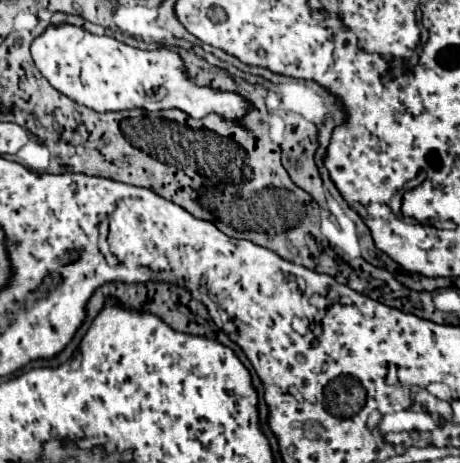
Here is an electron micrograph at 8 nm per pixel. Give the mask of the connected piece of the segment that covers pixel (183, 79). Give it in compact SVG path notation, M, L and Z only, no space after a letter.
M73 24L47 26L47 30L33 40L31 56L37 70L55 90L95 112L177 108L197 120L213 112L223 120L241 126L243 118L253 108L253 104L237 92L193 84L191 76L185 72L185 62L169 48L158 48L153 52L139 50L117 42L111 36L95 36Z

